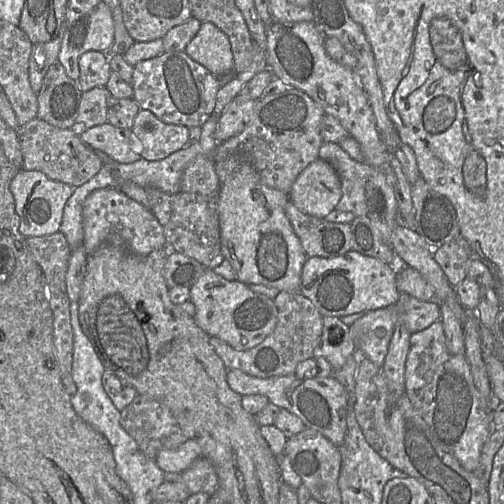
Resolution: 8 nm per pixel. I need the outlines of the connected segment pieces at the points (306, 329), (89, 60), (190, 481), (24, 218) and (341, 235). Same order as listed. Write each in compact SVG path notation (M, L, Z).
M280 291L274 298L274 303L278 311L276 327L259 345L239 351L217 337L209 337L211 346L228 370L237 369L259 378L287 376L295 374L296 367L300 362L314 357L313 351L320 341L323 330L323 315L301 293L292 294Z
M88 51L80 57L79 67L77 82L83 93L95 87L106 87L112 72L108 53Z
M200 457L180 473L164 473L165 481L177 481L186 485L189 494L213 495L218 489L218 477L212 463Z
M20 169L10 184L16 213L20 219L20 233L25 237L34 237L60 231L64 207L74 189L71 185L50 179L41 171Z
M291 201L287 202L285 213L308 257L334 258L351 250L352 231L350 224L333 223L325 220L325 218L304 214Z

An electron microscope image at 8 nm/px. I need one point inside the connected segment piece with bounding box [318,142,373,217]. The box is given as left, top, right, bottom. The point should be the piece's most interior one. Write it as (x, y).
(353, 175)

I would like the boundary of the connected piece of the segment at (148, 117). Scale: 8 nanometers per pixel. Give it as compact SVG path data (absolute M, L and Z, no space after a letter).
M140 109L131 132L142 144L142 151L135 147L135 153L148 161L163 160L189 143L188 127L167 124L148 110Z

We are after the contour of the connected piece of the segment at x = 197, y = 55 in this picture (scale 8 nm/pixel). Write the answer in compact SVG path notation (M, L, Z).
M210 22L201 23L185 52L216 77L234 73L230 41L224 32Z

